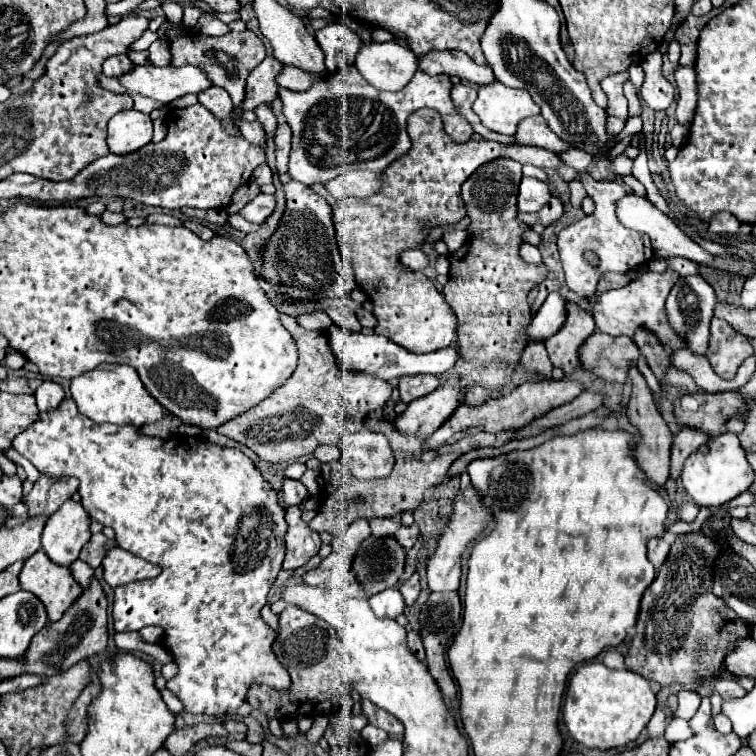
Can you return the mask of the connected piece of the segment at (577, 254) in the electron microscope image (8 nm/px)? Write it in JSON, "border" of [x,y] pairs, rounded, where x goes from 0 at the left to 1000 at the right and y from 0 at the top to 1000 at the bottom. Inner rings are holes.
{"border":[[[769,230],[771,246],[776,251],[776,257],[787,265],[787,280],[782,286],[774,286],[771,291],[745,302],[739,307],[739,339],[747,354],[747,368],[750,368],[750,378],[766,389],[766,392],[776,392],[784,389],[795,365],[800,360],[819,360],[819,362],[829,362],[832,357],[837,357],[840,352],[848,352],[853,347],[861,344],[864,339],[864,328],[861,328],[861,317],[856,310],[843,310],[837,304],[829,304],[819,291],[816,291],[816,265],[829,259],[827,246],[816,243],[816,241],[790,241],[784,238],[779,230]],[[774,333],[784,333],[792,341],[790,352],[782,352],[774,344]]]}

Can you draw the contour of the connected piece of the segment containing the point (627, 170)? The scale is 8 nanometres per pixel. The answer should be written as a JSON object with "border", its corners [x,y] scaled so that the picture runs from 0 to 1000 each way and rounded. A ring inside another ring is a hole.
{"border":[[[816,206],[813,212],[808,212],[808,217],[806,217],[806,222],[813,228],[813,230],[819,230],[819,233],[827,233],[827,230],[835,230],[835,220],[837,220],[837,212],[835,209],[829,209],[829,206]]]}

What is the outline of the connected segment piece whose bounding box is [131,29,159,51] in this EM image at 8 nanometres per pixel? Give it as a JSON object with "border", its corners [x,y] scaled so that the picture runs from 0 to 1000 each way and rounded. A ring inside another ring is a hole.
{"border":[[[194,38],[185,52],[180,53],[173,60],[173,66],[176,67],[190,67],[197,63],[197,61],[210,50],[208,44],[204,44]]]}

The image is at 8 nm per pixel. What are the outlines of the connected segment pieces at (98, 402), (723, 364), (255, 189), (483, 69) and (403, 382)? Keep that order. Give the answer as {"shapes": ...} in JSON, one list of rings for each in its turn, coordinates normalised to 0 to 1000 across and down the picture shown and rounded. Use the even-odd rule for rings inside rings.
{"shapes":[[[[134,481],[126,489],[112,492],[94,503],[94,524],[102,540],[107,542],[107,548],[126,556],[128,561],[147,558],[155,563],[173,561],[173,563],[187,566],[192,561],[202,561],[224,550],[224,545],[216,542],[216,537],[192,516],[189,505],[184,503],[181,492],[173,484]]],[[[943,421],[938,463],[933,471],[940,479],[940,487],[946,489],[946,495],[951,495],[959,503],[967,503],[978,481],[985,474],[996,471],[996,460],[991,450],[975,442],[959,423]]],[[[327,241],[324,246],[319,246],[319,249],[308,257],[308,265],[306,265],[306,270],[300,272],[300,280],[303,280],[303,283],[316,280],[316,278],[319,278],[327,267],[332,267],[343,254],[345,254],[345,251],[343,251],[343,246],[340,246],[337,241]]],[[[589,66],[583,71],[565,71],[562,77],[554,77],[557,93],[565,98],[591,98],[591,101],[607,101],[610,106],[644,114],[655,108],[652,93],[647,87],[628,85],[615,69],[610,66]]],[[[552,495],[552,497],[533,497],[528,503],[528,519],[530,519],[530,529],[536,534],[546,532],[549,526],[557,526],[567,519],[573,519],[578,511],[583,508],[581,497],[573,495]]]]}

